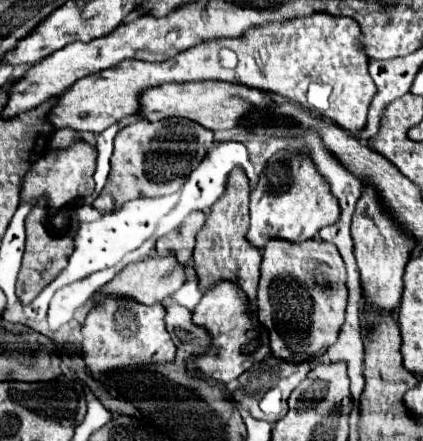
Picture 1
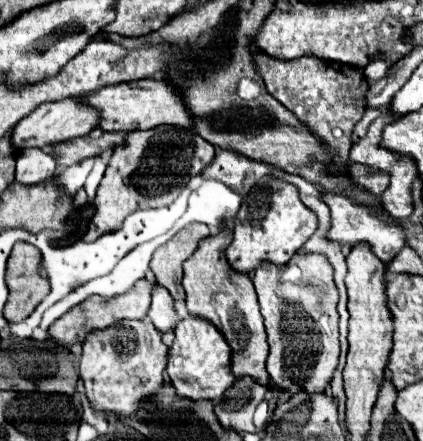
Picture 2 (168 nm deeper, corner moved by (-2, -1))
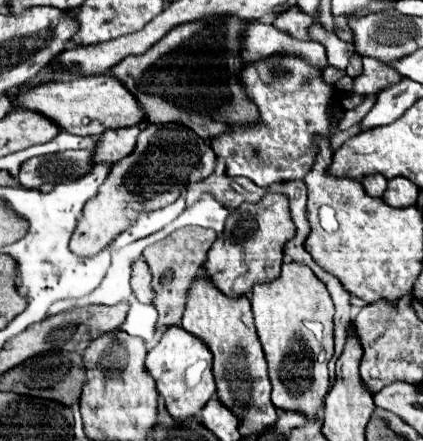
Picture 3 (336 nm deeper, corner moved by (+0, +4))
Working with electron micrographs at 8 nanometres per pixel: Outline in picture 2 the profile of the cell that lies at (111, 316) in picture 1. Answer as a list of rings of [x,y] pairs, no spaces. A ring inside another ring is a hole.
[[[122,320],[114,328],[88,334],[82,346],[80,378],[86,388],[86,398],[90,406],[96,412],[104,412],[108,420],[132,416],[138,404],[158,394],[164,384],[168,346],[162,344],[162,334],[148,320]]]

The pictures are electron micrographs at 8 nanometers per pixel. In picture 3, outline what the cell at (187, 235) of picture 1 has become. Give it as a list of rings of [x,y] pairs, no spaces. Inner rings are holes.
[[[184,227],[168,235],[166,239],[150,245],[144,249],[144,259],[152,271],[152,287],[156,291],[154,307],[158,309],[158,327],[166,329],[178,325],[186,305],[186,291],[192,279],[198,275],[200,265],[206,261],[206,253],[210,251],[212,243],[216,241],[216,231],[204,227]]]

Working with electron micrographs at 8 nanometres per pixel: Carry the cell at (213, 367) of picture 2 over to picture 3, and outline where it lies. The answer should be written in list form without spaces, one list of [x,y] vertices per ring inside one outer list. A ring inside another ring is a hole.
[[[180,325],[168,327],[164,331],[160,343],[146,357],[146,369],[156,379],[158,393],[164,397],[164,405],[174,419],[200,415],[204,403],[216,393],[216,381],[212,373],[212,351],[200,337],[188,333]]]

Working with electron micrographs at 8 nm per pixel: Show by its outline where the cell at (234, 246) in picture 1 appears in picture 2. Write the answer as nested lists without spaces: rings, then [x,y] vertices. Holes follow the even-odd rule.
[[[222,230],[212,238],[204,238],[198,250],[184,262],[182,286],[186,292],[186,306],[192,316],[204,318],[224,334],[228,346],[232,348],[232,374],[236,378],[252,376],[258,384],[270,384],[270,376],[264,368],[268,358],[266,332],[262,324],[262,314],[258,308],[258,298],[254,284],[246,274],[240,274],[230,268],[224,250],[232,242],[232,232]]]

